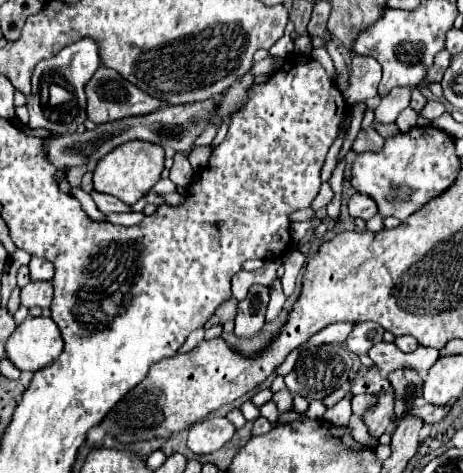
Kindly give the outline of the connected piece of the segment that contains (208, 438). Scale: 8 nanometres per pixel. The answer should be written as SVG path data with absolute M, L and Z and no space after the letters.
M210 417L200 423L194 423L188 431L188 449L192 453L214 453L224 447L236 427L226 417Z

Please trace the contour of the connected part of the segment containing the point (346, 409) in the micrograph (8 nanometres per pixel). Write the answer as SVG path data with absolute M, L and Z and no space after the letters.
M346 393L346 397L344 397L338 405L334 405L334 407L326 409L323 420L328 423L334 423L334 425L348 425L348 419L350 419L350 415L352 415L350 399L352 399L352 395L350 395L350 393Z

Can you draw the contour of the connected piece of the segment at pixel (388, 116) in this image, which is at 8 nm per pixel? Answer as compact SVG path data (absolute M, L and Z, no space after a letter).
M412 87L392 89L392 91L382 99L382 103L376 107L376 119L374 119L374 121L378 121L378 123L394 123L396 117L400 115L400 111L408 107L408 103L410 103L410 93L412 93Z

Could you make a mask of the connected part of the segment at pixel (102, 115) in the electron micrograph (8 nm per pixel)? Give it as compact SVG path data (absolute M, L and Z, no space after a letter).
M100 67L96 75L90 79L86 85L86 95L88 95L88 119L96 125L108 123L108 121L118 121L124 117L140 117L142 113L152 113L152 109L158 109L162 105L160 99L150 97L148 93L140 91L136 85L120 77L114 69Z

